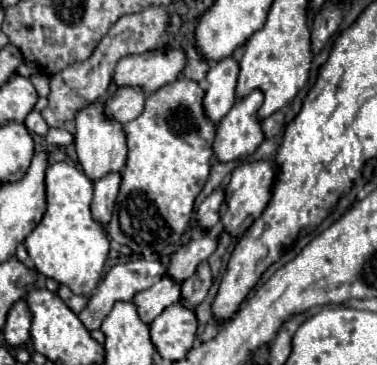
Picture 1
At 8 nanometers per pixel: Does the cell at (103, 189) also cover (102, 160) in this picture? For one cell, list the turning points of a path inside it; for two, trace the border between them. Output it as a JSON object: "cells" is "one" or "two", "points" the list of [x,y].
{"cells":"two","points":[[93,182],[98,181],[98,179],[101,179],[102,177],[109,175],[110,173],[121,172]]}

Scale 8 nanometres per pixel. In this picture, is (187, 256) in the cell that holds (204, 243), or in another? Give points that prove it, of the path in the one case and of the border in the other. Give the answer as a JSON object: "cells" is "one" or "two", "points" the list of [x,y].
{"cells":"one","points":[[195,245]]}

